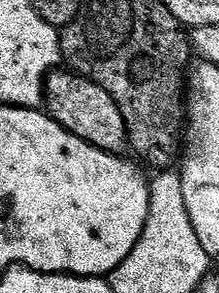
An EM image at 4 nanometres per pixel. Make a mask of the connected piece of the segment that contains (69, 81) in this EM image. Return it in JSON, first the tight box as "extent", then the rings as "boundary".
{"extent":[43,68,128,156],"boundary":[[[56,68],[43,83],[43,101],[51,119],[61,124],[61,128],[70,130],[73,136],[85,140],[93,148],[104,150],[106,154],[123,156],[128,153],[125,116],[121,116],[121,108],[113,104],[113,96],[109,96],[105,88],[93,84],[93,80],[82,78],[67,68]]]}

